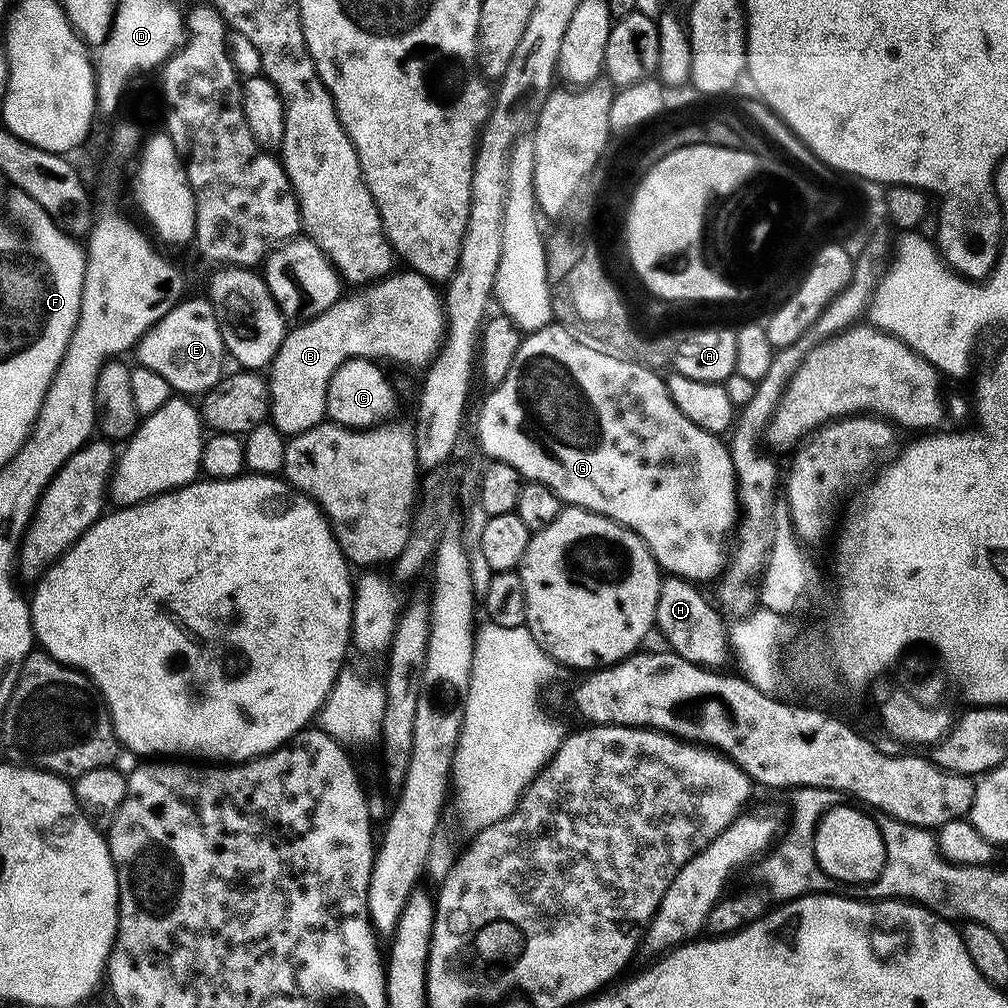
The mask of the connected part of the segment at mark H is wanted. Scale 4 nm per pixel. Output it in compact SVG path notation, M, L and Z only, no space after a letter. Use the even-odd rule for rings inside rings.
M679 578L661 579L656 594L655 631L664 635L664 640L671 651L682 658L700 665L702 668L720 670L730 660L726 624L720 621L720 614L715 603L708 604L701 589L690 580Z

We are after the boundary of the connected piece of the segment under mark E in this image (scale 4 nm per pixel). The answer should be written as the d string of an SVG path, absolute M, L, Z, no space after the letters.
M207 297L181 299L154 324L136 343L135 363L154 370L164 378L175 393L182 396L200 396L212 389L224 376L222 358L226 353L216 312Z

